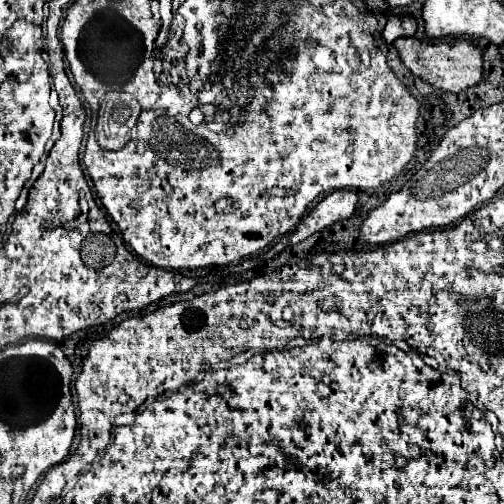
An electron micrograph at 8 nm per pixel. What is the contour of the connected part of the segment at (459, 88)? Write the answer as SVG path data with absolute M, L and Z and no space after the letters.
M399 38L393 42L397 48L401 62L421 80L429 82L433 88L445 90L445 92L463 92L471 86L475 86L481 80L483 62L481 62L481 50L475 48L471 42L451 42L451 44L423 44L417 38Z

